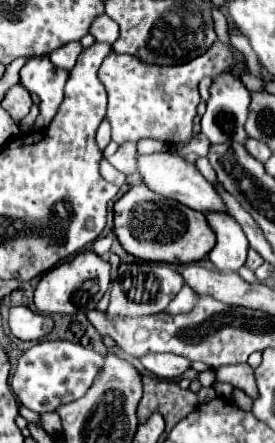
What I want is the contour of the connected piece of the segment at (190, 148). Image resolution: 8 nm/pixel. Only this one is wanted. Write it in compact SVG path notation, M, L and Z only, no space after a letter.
M200 133L191 142L180 150L175 150L172 147L169 148L169 152L178 154L180 156L186 156L189 153L195 153L199 157L205 157L209 151L210 142L208 138Z

